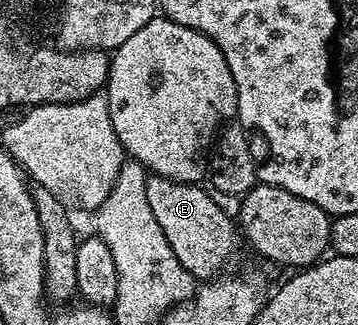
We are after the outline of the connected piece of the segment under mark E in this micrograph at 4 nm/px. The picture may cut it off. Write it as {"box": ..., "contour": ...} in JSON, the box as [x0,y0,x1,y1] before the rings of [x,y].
{"box":[145,175,239,282],"contour":[[[150,175],[145,185],[151,214],[155,214],[155,222],[159,222],[159,230],[163,230],[163,238],[167,238],[175,258],[183,262],[183,270],[201,282],[214,279],[237,248],[239,228],[234,217],[219,210],[201,184],[177,184],[162,176]]]}

